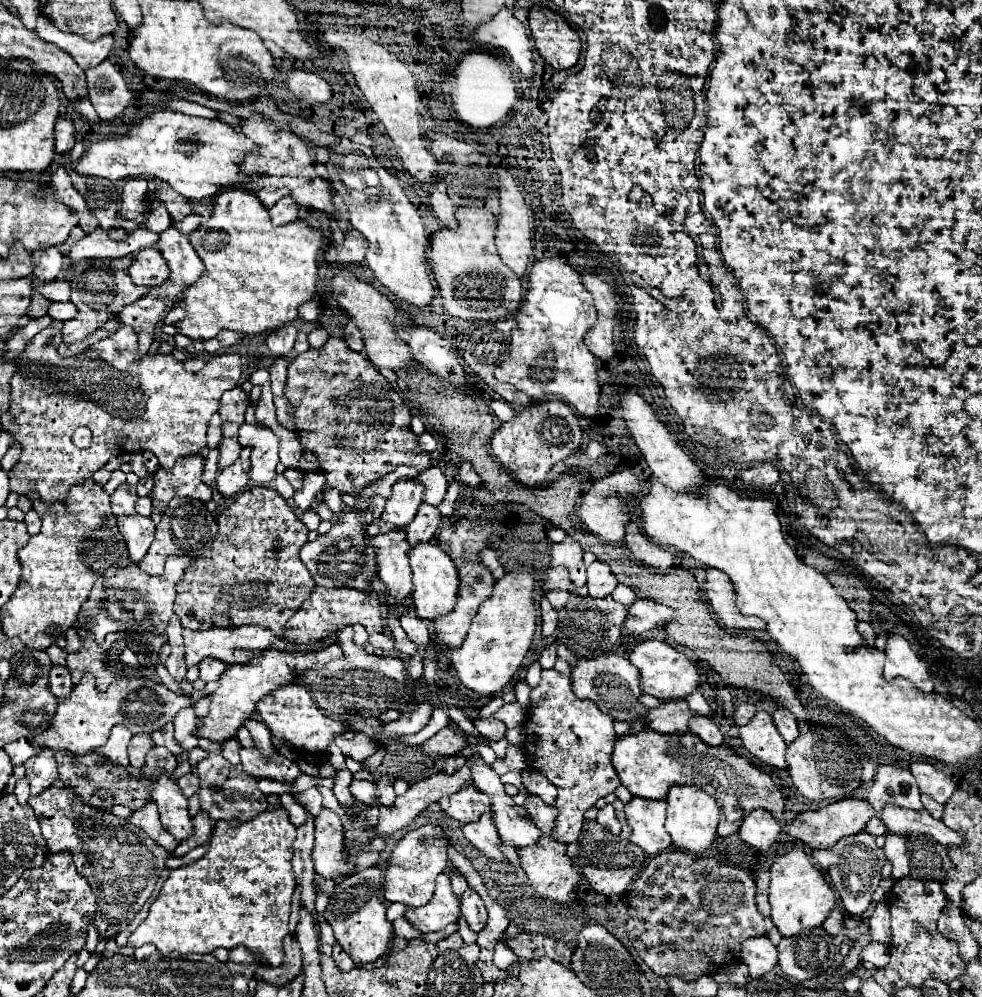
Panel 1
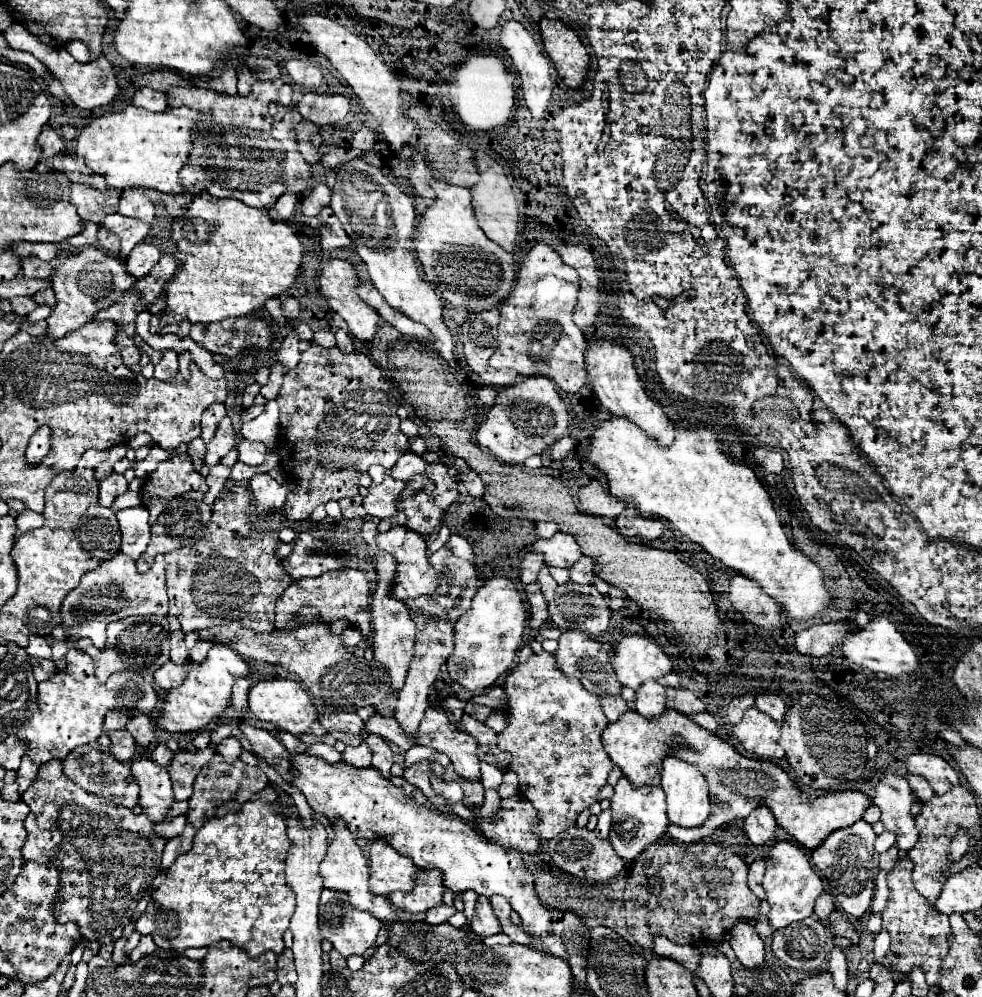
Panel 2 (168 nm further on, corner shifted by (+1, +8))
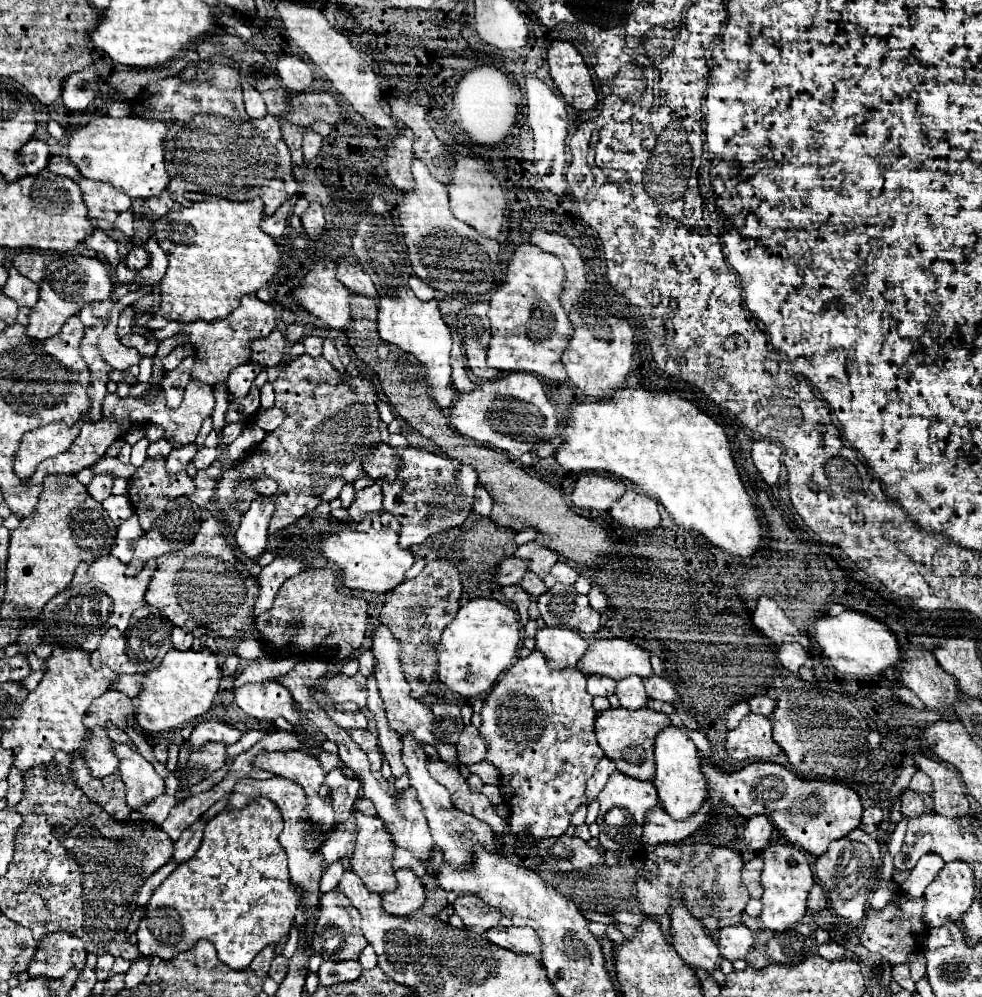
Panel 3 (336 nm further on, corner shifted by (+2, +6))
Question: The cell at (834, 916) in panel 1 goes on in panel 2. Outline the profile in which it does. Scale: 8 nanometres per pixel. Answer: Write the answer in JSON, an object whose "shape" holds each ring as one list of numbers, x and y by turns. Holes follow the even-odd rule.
{"shape":[[821,894,817,898,817,904,815,904,815,914,819,920,827,920,829,914,835,910,835,902,833,902,833,896,831,894]]}

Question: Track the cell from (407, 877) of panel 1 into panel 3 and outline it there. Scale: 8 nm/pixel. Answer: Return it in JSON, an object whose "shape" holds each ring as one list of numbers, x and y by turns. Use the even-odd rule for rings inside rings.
{"shape":[[354,812,354,814,356,814,356,846,350,856,350,870,362,878,364,886,370,892,378,892,378,894,390,892,396,886,394,868,392,868,394,844,390,842,388,832,384,830,386,826,378,816,364,816,360,812]]}

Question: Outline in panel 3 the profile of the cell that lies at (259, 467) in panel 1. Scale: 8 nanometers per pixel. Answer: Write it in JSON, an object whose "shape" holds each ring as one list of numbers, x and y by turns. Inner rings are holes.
{"shape":[[258,496,250,510,242,516,240,528,236,532,236,548,248,558,256,560,260,554,266,550,266,540,268,540,268,522,274,512,274,502,264,504,262,496]]}

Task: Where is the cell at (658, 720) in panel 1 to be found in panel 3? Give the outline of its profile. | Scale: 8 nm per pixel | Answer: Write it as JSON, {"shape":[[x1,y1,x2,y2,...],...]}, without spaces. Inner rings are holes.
{"shape":[[628,676,628,678,618,680,614,694,618,696,620,706,628,708,628,710,644,708,646,706,646,698,648,698,648,694,644,690,644,682,638,676]]}

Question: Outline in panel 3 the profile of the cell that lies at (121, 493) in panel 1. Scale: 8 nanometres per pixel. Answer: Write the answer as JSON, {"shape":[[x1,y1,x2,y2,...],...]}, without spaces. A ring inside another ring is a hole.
{"shape":[[102,474,102,476,94,476,92,482,86,486,90,496,98,502,104,502,108,496,110,496,110,490,112,490,112,482,114,482,114,476,108,476,108,474]]}

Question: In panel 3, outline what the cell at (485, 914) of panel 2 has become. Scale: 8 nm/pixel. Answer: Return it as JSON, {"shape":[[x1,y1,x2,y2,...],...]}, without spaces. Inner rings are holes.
{"shape":[[492,928,486,932,486,938,496,944,502,946,506,950,512,950,516,954,528,954,528,956,536,956,538,964,542,966,542,948,540,948,540,940,536,936,536,932,532,928]]}

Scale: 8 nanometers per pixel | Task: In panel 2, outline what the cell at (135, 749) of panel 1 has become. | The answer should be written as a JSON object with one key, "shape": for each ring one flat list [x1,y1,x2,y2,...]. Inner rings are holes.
{"shape":[[111,732,111,754,119,760,119,762,131,762,135,758,135,750,137,750,137,742,135,738,127,732]]}

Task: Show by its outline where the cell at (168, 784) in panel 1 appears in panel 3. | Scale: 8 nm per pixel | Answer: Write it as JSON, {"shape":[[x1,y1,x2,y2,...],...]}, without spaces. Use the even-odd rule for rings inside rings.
{"shape":[[114,744,114,754,120,758,118,774,126,788,130,808,150,802,154,796,164,794,164,780,156,774,154,766,126,744]]}

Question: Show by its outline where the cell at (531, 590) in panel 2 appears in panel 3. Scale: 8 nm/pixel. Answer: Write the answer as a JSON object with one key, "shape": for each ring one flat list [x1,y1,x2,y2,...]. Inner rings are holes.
{"shape":[[504,586,504,588,502,588,502,594,506,596,508,602,514,604,520,622,526,624,526,622,528,622,528,606,530,606,532,598,530,598,520,586]]}

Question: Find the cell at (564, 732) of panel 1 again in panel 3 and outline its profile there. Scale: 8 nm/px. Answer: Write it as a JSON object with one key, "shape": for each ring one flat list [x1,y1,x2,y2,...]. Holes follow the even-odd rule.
{"shape":[[534,650,530,656,514,662,514,666,510,666,500,676,498,684,484,698,480,716,482,726,478,732,486,740,486,762,494,764,500,770,500,788,504,802,512,810,512,834,520,834,526,828,534,840,564,834,570,826,570,814,580,804,586,804,586,782,592,778,596,764,604,756,594,734,596,710,592,708,592,696,586,692,586,676,576,668,548,668,542,652]]}

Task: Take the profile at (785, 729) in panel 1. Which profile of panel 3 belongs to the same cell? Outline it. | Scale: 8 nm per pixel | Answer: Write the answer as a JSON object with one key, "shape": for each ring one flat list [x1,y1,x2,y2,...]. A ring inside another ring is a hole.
{"shape":[[759,694,753,696,748,700,748,706,750,706,750,712,754,714,764,714,764,716,770,716,772,710,774,710,774,700,768,698,766,694]]}

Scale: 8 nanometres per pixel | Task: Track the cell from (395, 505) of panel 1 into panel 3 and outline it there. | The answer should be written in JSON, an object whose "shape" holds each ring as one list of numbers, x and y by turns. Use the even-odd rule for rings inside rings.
{"shape":[[376,480,374,486,356,490,356,498,346,508,346,512,352,518,364,518,364,516,380,514,382,512,382,488,380,488,380,480]]}

